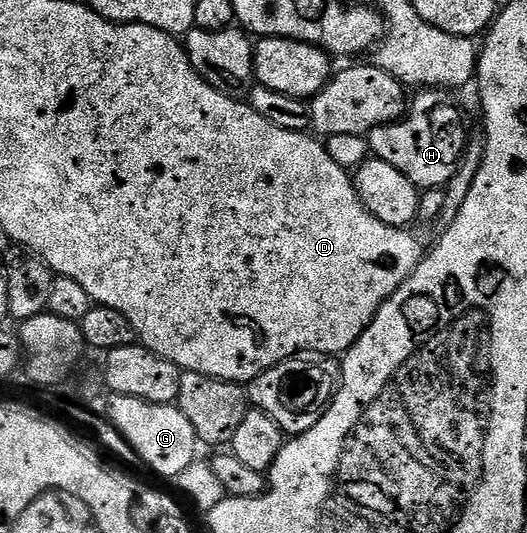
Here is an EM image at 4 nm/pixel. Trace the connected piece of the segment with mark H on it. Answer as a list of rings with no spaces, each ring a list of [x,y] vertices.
[[[426,88],[415,93],[405,115],[397,122],[378,126],[368,135],[371,155],[404,172],[419,191],[446,188],[453,183],[458,165],[466,153],[468,125],[460,111],[454,107],[453,93]]]

